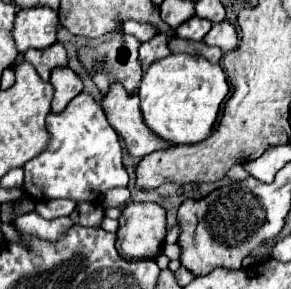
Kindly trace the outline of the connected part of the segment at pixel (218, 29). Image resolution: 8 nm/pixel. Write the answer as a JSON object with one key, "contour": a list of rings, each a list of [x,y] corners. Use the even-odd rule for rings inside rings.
{"contour":[[[229,21],[213,23],[211,31],[205,35],[205,43],[207,45],[215,45],[221,51],[231,51],[237,45],[237,31]]]}

